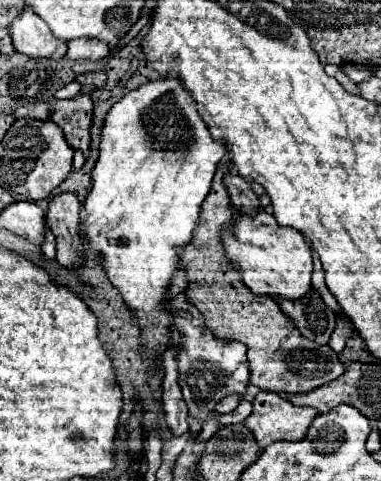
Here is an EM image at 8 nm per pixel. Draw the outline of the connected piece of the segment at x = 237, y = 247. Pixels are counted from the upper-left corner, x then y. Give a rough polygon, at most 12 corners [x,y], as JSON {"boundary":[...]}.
{"boundary":[[260,211],[236,217],[224,247],[260,297],[310,291],[312,251]]}

